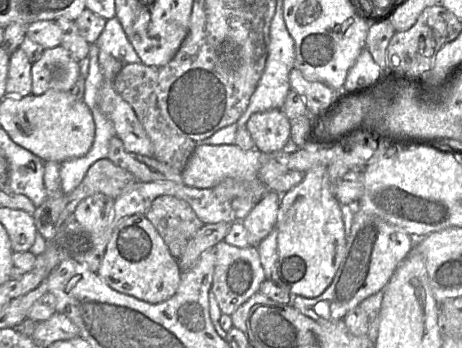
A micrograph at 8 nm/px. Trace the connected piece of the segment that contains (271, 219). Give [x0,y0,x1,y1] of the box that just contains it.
[241,192,281,247]

